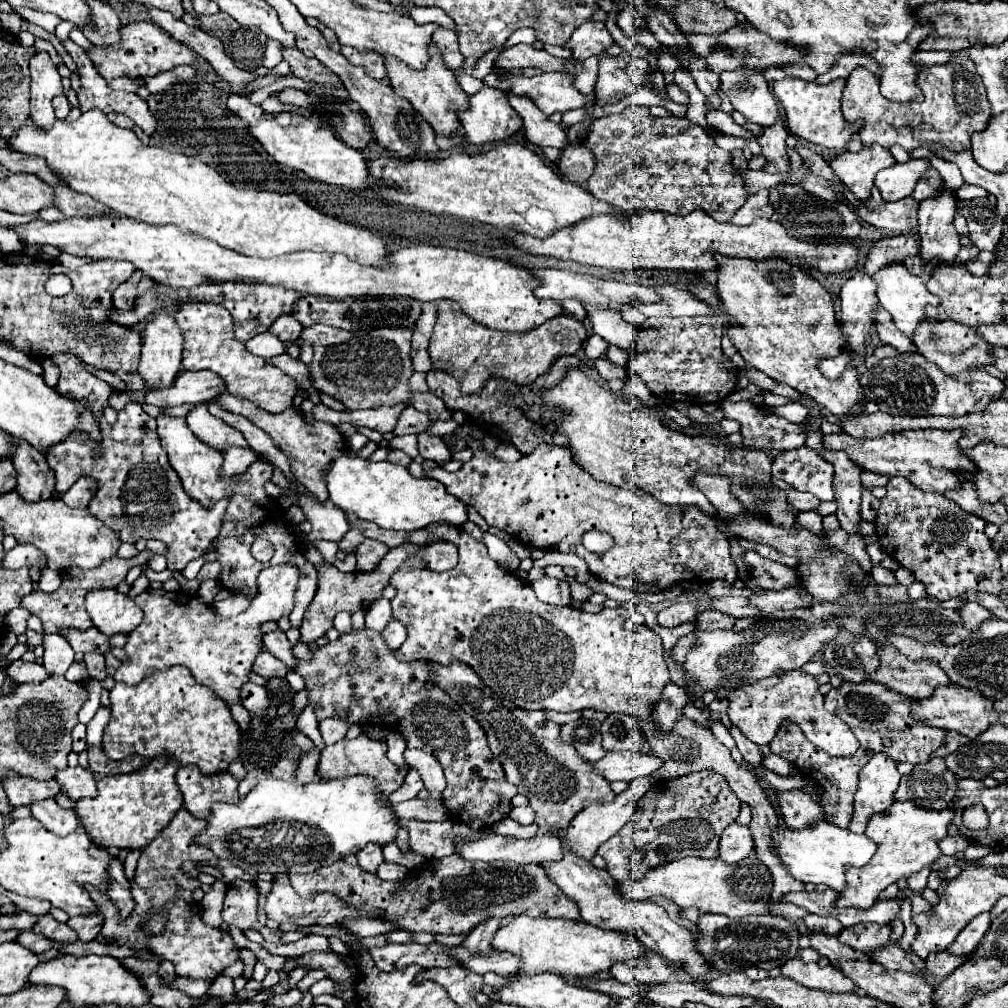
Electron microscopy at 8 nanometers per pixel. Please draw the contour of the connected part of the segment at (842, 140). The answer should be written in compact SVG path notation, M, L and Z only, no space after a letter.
M785 77L781 81L773 83L773 93L779 99L779 103L785 109L785 119L787 119L787 129L821 147L829 147L829 149L845 149L847 143L851 141L853 133L859 133L861 123L853 123L849 125L843 115L841 115L841 93L845 87L845 79L835 79L829 85L817 85L817 83L809 83L797 77Z

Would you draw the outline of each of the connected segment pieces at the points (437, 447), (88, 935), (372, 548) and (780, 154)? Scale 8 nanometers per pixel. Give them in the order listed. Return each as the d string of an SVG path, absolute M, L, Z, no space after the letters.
M419 433L419 455L423 459L431 459L435 463L447 463L451 461L451 451L443 443L441 437L433 437L429 433Z
M99 913L97 915L87 915L87 917L79 915L79 917L71 917L67 921L67 925L79 933L81 941L93 941L101 933L103 919L101 919Z
M365 539L357 549L357 571L373 571L379 561L385 557L385 553L389 551L389 547L385 547L381 541L373 541L373 539Z
M777 115L777 123L773 123L773 127L761 127L761 131L763 133L757 141L763 149L763 157L767 159L765 171L771 171L771 173L785 171L789 167L787 145L785 145L785 139L789 137L789 131L785 131L781 115Z

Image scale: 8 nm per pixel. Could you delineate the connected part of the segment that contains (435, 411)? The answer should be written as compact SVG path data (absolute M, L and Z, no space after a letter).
M415 393L411 405L419 411L429 411L429 415L433 415L433 421L449 421L451 419L451 411L433 393Z

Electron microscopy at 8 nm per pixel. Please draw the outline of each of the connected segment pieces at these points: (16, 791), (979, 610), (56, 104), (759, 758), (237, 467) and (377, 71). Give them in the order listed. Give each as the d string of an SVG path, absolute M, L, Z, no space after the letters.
M11 773L3 779L3 787L5 787L7 799L13 807L21 807L21 805L29 807L35 801L51 799L61 793L61 787L57 785L55 779L53 781L33 781L33 779L15 775L15 773Z
M965 603L963 607L959 607L959 611L963 615L963 625L967 629L971 629L971 631L975 631L981 621L993 617L993 613L989 609L985 609L985 607L977 605L977 603Z
M57 95L53 99L53 109L55 109L57 119L65 119L69 115L69 111L71 111L71 105L69 105L69 101L67 101L65 95Z
M731 727L729 733L733 735L733 739L735 739L735 743L737 743L737 749L741 751L743 759L745 759L751 767L763 767L763 753L761 753L761 749L759 749L753 741L745 739L745 735L741 735L741 731L739 731L737 727Z
M227 447L227 449L223 451L223 459L225 459L225 463L223 463L221 473L223 473L225 477L231 477L231 475L235 475L235 473L247 471L247 467L249 467L253 461L257 461L257 455L255 455L253 449Z
M341 47L341 53L349 59L349 63L365 67L367 75L373 75L373 79L385 79L387 77L387 69L385 69L381 55L377 55L373 51L359 53L357 49L351 49L351 47Z

